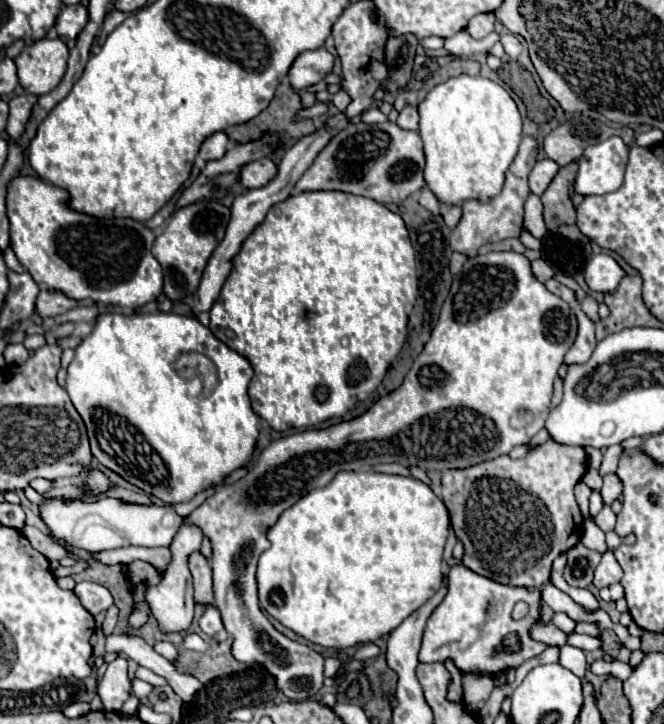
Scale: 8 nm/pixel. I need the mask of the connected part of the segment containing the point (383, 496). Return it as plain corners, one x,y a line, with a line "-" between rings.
340,471
332,483
322,489
314,489
308,495
300,497
292,507
288,507
276,525
268,531
270,549
260,555
258,561
258,597
262,609
278,619
284,627
292,629
296,635
308,639
310,643
332,647
332,649
348,649
354,645
372,643
390,631
394,631
412,611
420,609
440,587
442,587
442,551
448,537
448,511
446,505
434,495
434,491
414,477
400,477
400,475
386,475
386,473
354,473
354,471

